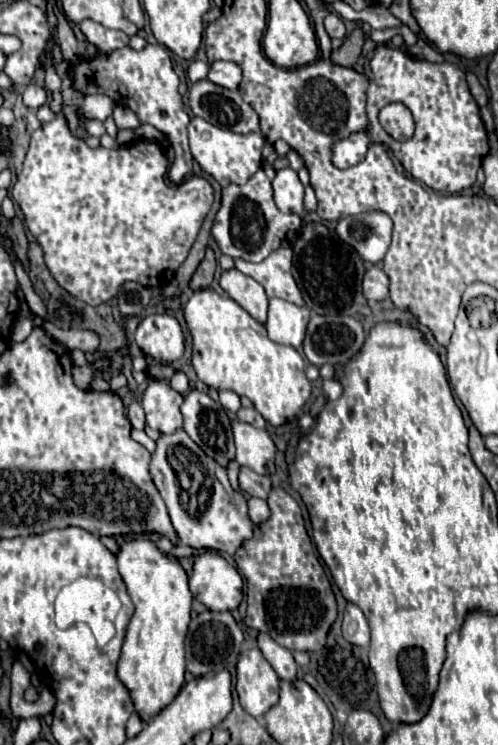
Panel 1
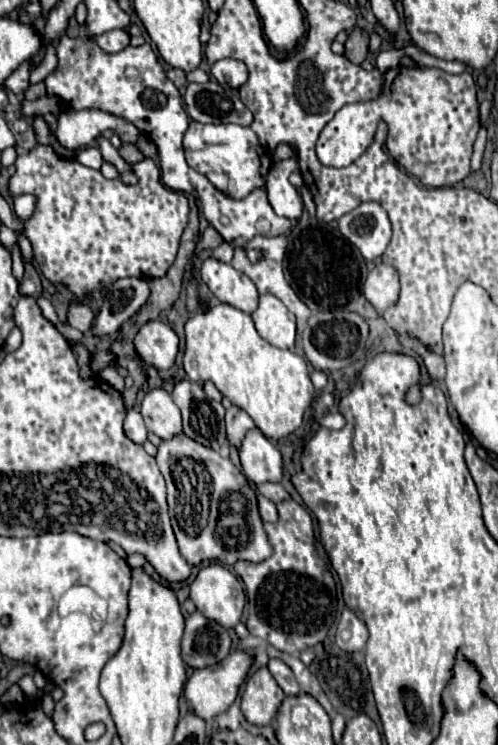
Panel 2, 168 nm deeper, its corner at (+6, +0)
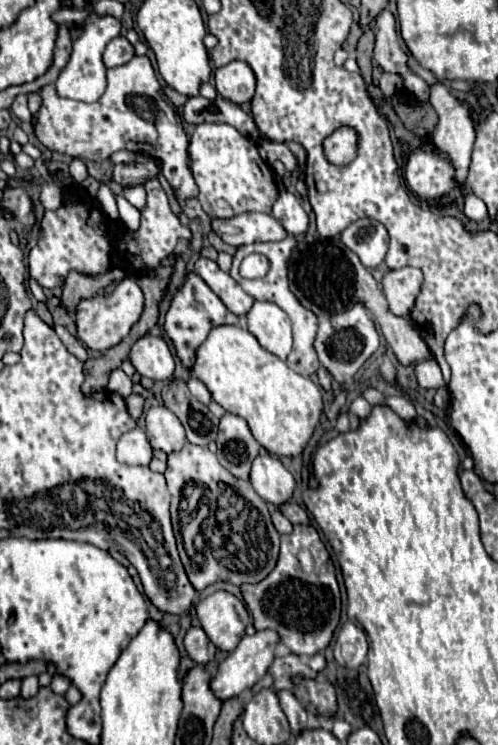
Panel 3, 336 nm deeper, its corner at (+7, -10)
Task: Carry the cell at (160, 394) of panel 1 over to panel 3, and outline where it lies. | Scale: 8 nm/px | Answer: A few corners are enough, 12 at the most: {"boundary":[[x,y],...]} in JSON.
{"boundary":[[165,406],[145,412],[145,434],[165,454],[187,442],[179,418]]}

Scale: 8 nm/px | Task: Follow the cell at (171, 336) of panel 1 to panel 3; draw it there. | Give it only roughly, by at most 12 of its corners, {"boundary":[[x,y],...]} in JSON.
{"boundary":[[161,336],[139,338],[129,360],[141,376],[167,380],[173,354]]}

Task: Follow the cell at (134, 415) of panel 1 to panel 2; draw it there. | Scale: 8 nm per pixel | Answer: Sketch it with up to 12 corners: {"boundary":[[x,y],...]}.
{"boundary":[[128,410],[124,434],[146,442],[146,426],[138,410]]}

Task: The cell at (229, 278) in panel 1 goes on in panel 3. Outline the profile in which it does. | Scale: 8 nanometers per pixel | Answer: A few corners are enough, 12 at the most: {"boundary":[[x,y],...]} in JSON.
{"boundary":[[201,256],[195,272],[229,312],[245,316],[255,300],[213,260]]}

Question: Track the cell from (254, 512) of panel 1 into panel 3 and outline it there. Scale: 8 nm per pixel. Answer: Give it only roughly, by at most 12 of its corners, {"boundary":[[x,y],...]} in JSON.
{"boundary":[[277,510],[271,514],[279,534],[293,530],[291,522]]}

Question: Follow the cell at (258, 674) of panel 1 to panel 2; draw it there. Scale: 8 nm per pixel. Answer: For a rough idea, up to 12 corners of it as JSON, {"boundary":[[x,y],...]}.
{"boundary":[[268,668],[246,682],[242,714],[254,726],[274,722],[282,688]]}

